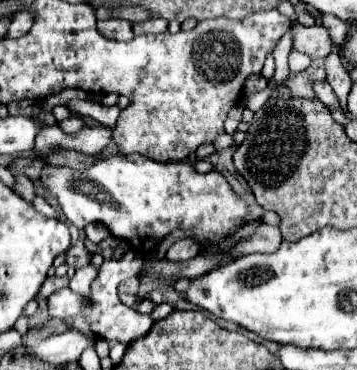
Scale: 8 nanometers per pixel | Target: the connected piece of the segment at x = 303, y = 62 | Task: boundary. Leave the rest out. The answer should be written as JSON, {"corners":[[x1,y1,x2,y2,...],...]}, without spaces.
{"corners":[[291,50,291,54,289,54,289,68,291,68,291,72,303,72,303,70,309,68,309,64,311,64,309,56,303,56,303,54]]}

